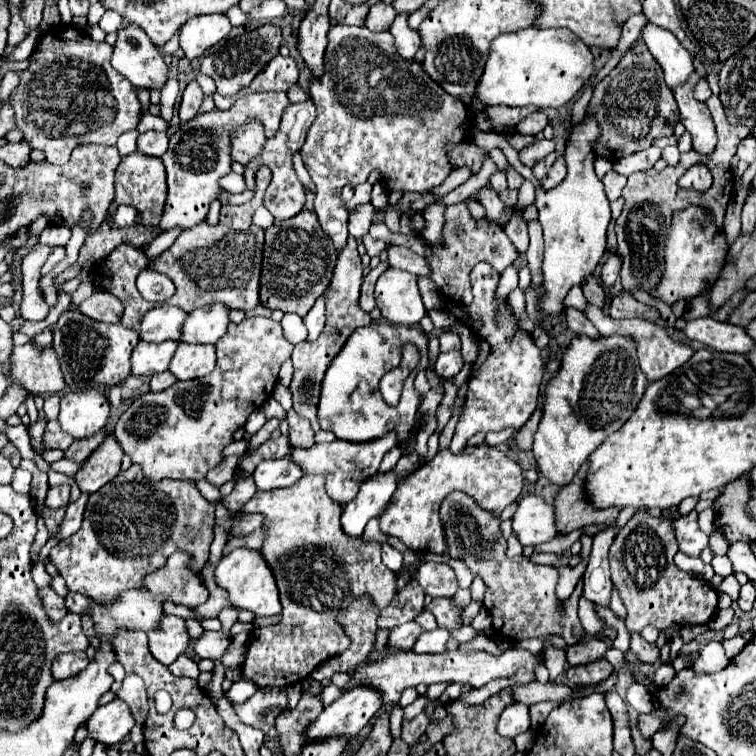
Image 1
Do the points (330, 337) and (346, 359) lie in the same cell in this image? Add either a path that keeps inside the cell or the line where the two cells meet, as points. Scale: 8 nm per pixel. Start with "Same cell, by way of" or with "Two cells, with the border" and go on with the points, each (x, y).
Two cells, with the border (324, 376), (325, 372), (328, 371), (329, 364), (332, 363), (332, 359), (341, 351), (351, 332), (358, 328)

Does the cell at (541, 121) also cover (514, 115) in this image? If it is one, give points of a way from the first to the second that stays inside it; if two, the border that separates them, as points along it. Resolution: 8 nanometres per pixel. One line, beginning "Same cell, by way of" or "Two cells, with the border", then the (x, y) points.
Two cells, with the border (515, 129), (515, 126), (522, 119), (525, 119), (529, 114), (539, 111), (540, 109)

